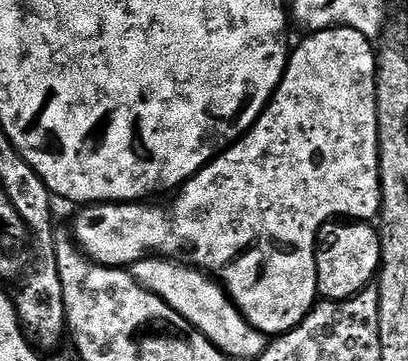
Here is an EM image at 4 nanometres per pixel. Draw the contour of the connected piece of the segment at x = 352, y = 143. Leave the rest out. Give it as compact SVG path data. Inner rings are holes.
M346 27L320 29L312 32L299 46L290 50L287 59L287 70L283 73L281 83L275 88L263 114L256 119L251 128L238 141L227 146L218 155L211 158L198 173L183 182L174 194L175 202L171 205L171 214L167 214L159 205L151 203L92 203L82 206L75 217L73 236L80 249L92 262L98 265L114 265L131 267L135 262L148 255L162 255L167 259L186 258L204 273L213 275L227 291L228 297L235 302L243 317L254 329L264 335L287 333L297 327L317 304L319 288L317 287L317 271L315 270L315 240L319 238L319 229L332 219L351 218L357 221L370 222L379 216L381 204L381 185L379 181L379 140L377 139L377 99L375 98L375 63L376 50L371 50L371 41L361 31Z

